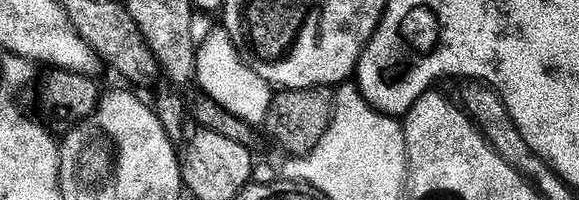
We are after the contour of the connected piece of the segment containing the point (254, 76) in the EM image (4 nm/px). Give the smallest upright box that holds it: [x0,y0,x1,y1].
[196,28,274,126]

